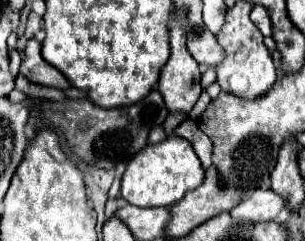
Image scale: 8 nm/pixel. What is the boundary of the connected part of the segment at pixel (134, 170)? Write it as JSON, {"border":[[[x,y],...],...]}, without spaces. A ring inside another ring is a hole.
{"border":[[[169,136],[159,144],[147,144],[143,150],[139,150],[131,162],[127,164],[127,170],[121,180],[121,196],[141,208],[153,208],[153,206],[173,206],[177,204],[187,192],[199,188],[205,180],[205,170],[201,166],[201,160],[197,158],[193,146],[189,140],[179,136]]]}

